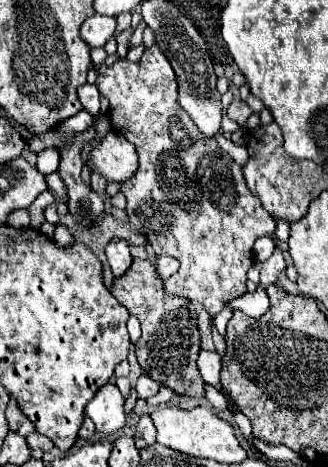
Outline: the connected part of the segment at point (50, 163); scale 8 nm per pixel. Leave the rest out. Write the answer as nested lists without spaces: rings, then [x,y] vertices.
[[[45,149],[41,153],[37,153],[37,169],[43,175],[51,175],[57,171],[59,165],[59,153],[57,149]]]

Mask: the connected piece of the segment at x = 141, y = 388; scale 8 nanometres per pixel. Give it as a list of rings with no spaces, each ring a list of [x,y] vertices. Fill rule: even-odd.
[[[141,375],[139,377],[139,381],[137,381],[137,393],[139,393],[139,397],[141,399],[149,399],[149,397],[153,397],[153,395],[157,395],[159,393],[159,387],[161,387],[161,383],[155,383],[149,375]]]

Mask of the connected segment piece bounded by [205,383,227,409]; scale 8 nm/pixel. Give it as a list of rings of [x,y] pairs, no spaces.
[[[205,383],[205,387],[207,387],[207,401],[213,405],[213,407],[217,407],[217,409],[225,409],[227,407],[227,403],[225,403],[225,397],[221,395],[221,391],[217,391],[213,385],[209,385],[209,383]]]

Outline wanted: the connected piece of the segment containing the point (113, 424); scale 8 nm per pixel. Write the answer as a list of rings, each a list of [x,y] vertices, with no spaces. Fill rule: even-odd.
[[[107,383],[87,403],[85,413],[93,419],[99,433],[111,435],[125,425],[127,415],[123,411],[123,405],[125,405],[125,397],[117,389],[117,385]]]

